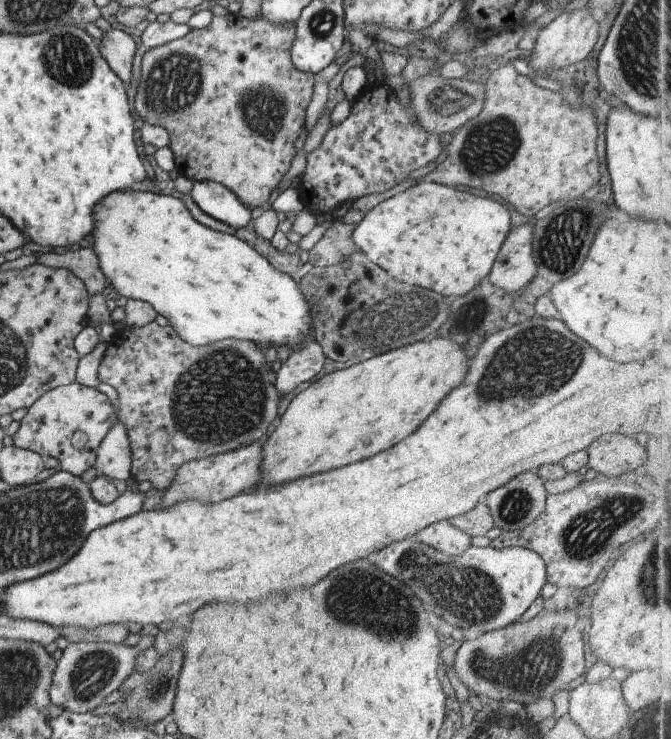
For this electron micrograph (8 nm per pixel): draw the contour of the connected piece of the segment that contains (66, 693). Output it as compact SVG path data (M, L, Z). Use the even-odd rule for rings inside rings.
M69 642L52 672L49 702L62 711L91 713L105 696L115 691L121 681L135 670L134 660L141 651L142 647L137 644L126 647L111 643Z

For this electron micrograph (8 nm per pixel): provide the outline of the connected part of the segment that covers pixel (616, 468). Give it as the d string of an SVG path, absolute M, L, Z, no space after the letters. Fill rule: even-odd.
M621 434L601 436L589 448L585 465L603 476L619 476L625 474L625 470L632 472L637 468L640 472L640 466L645 462L645 450L633 438Z

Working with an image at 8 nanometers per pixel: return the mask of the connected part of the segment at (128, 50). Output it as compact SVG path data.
M117 29L102 32L101 38L96 41L99 54L108 64L108 67L122 80L124 86L131 76L131 60L135 54L135 41Z

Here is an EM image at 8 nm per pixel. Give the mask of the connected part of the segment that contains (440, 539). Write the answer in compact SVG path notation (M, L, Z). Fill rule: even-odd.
M447 520L435 522L415 534L414 541L447 554L459 554L467 548L467 536Z

